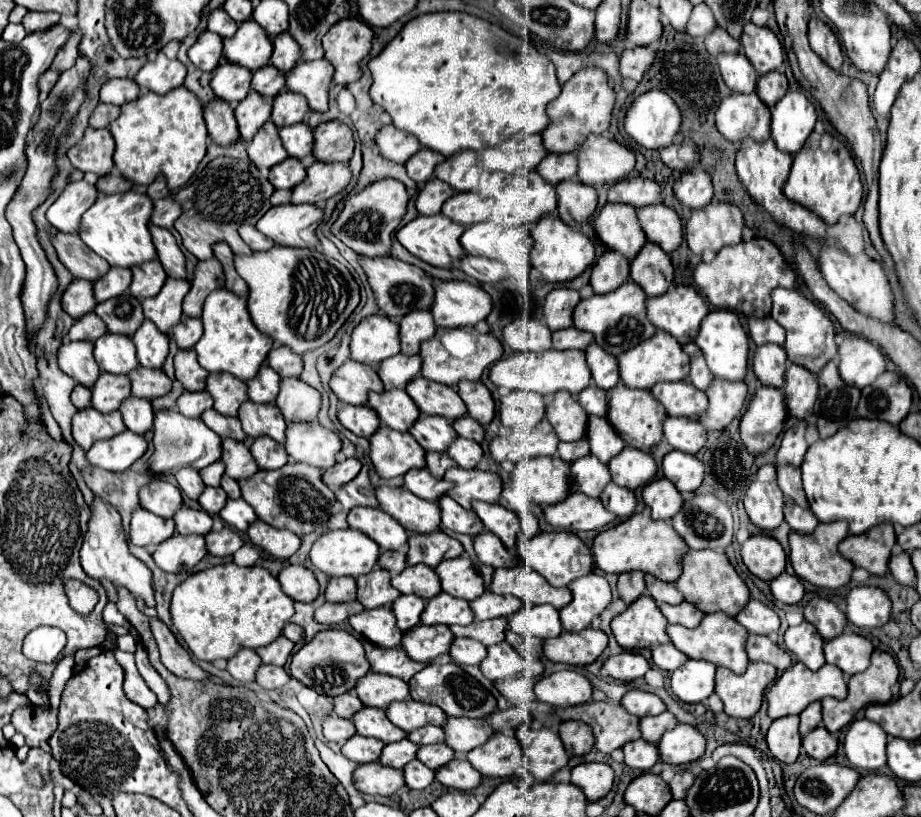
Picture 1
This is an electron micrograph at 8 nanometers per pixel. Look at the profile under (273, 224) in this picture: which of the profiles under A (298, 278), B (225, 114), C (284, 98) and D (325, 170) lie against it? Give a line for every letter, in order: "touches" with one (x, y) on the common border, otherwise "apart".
A: touches (296, 247)
B: apart
C: apart
D: touches (305, 203)

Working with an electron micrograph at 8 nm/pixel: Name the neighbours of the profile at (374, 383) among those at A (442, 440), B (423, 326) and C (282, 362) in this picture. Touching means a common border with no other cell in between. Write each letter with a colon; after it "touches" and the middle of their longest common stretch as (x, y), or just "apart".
A: apart
B: apart
C: apart

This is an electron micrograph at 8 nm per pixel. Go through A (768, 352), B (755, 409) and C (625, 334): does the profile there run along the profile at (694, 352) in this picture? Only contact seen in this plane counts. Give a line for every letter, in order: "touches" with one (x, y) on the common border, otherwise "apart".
A: apart
B: apart
C: apart

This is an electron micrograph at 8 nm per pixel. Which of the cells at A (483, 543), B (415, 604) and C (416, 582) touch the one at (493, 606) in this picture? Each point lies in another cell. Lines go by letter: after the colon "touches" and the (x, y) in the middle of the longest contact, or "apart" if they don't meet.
A: apart
B: apart
C: apart

